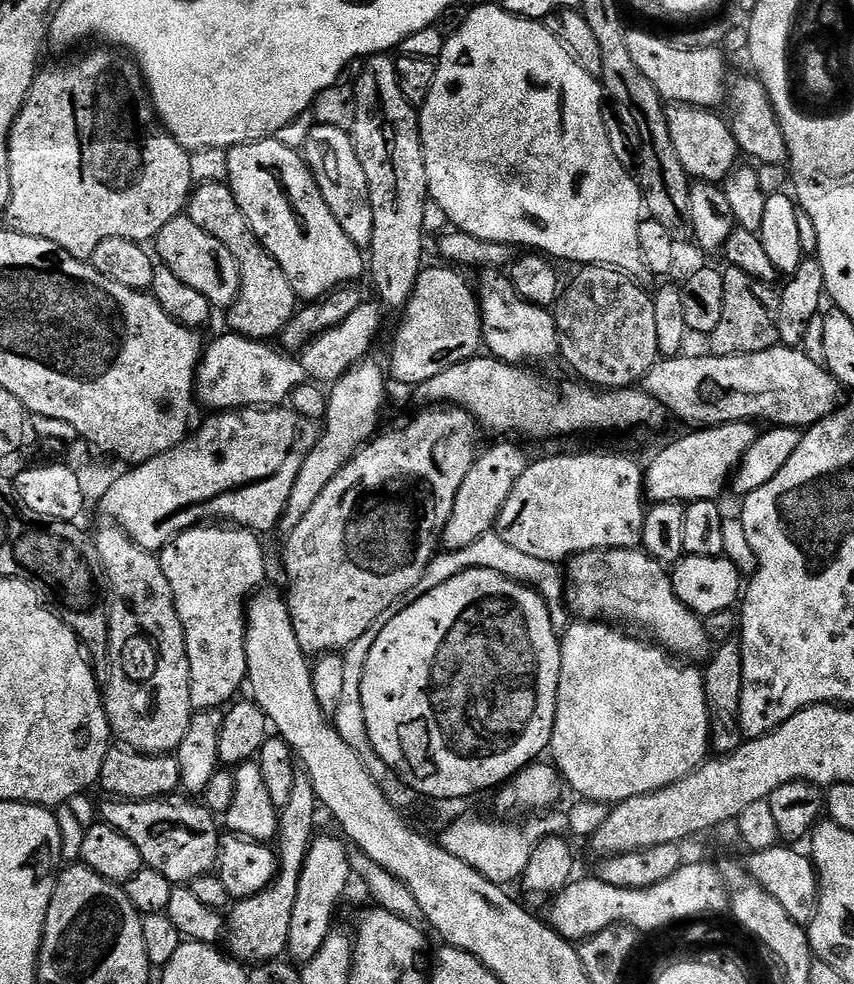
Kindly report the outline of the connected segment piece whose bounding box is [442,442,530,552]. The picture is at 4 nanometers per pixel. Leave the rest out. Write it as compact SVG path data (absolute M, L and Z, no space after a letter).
M496 442L493 448L488 448L479 453L476 461L470 466L470 474L466 474L466 482L458 489L458 498L454 498L454 514L450 514L450 522L446 522L444 531L443 547L450 552L457 552L482 538L486 533L493 531L496 519L506 506L506 498L514 490L514 482L522 478L530 463L519 443Z

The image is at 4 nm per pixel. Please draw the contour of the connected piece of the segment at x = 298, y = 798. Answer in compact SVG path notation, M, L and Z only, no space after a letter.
M297 771L294 786L290 789L290 802L279 809L280 831L278 833L278 859L280 869L270 887L256 896L235 901L226 916L226 945L233 960L245 965L265 964L267 960L281 959L286 953L289 942L291 915L297 898L300 881L308 850L317 835L316 815L321 815L319 800L310 786L310 778L303 771Z

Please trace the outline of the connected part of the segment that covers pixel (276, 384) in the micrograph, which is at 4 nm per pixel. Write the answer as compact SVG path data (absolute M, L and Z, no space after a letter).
M227 335L203 349L200 367L196 369L196 395L205 409L275 408L283 405L292 391L308 380L306 370L295 355L263 340Z

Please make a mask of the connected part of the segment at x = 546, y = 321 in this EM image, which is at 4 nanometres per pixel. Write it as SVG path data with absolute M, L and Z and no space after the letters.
M488 270L478 280L480 317L484 338L483 347L497 360L517 366L536 366L539 360L548 360L559 353L558 330L555 315L549 309L526 302L514 290L511 279L504 280L499 271Z

